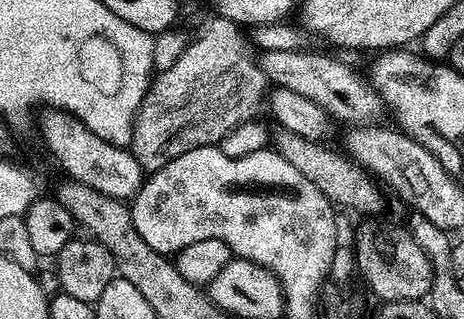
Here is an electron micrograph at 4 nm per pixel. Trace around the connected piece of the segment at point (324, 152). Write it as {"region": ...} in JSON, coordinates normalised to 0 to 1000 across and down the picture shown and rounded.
{"region":[[[597,398],[593,411],[582,426],[582,451],[591,473],[642,530],[642,539],[657,552],[659,564],[668,564],[696,611],[703,611],[709,633],[726,649],[737,646],[784,671],[776,677],[789,683],[819,677],[817,668],[832,639],[821,580],[748,480],[731,467],[724,473],[694,451],[698,445],[688,436],[655,433],[621,404]]]}

